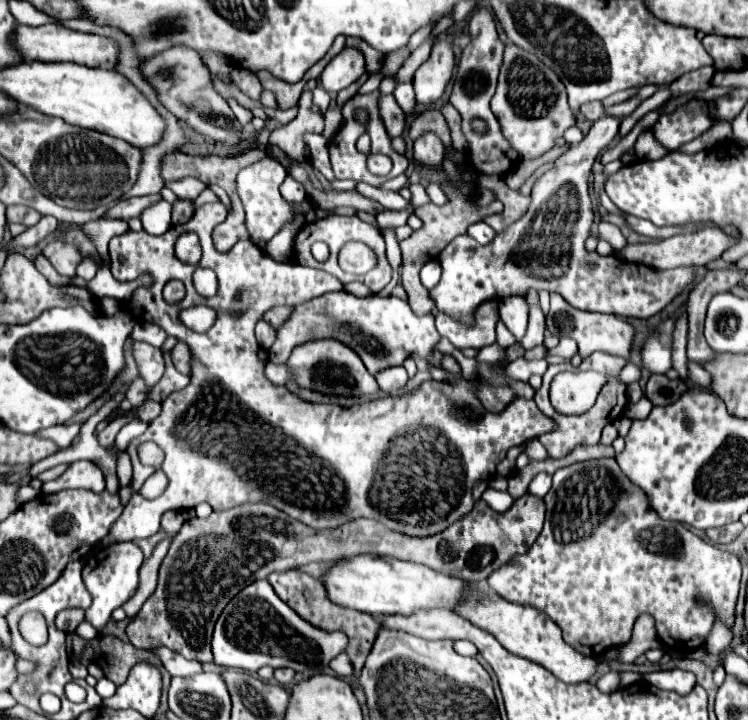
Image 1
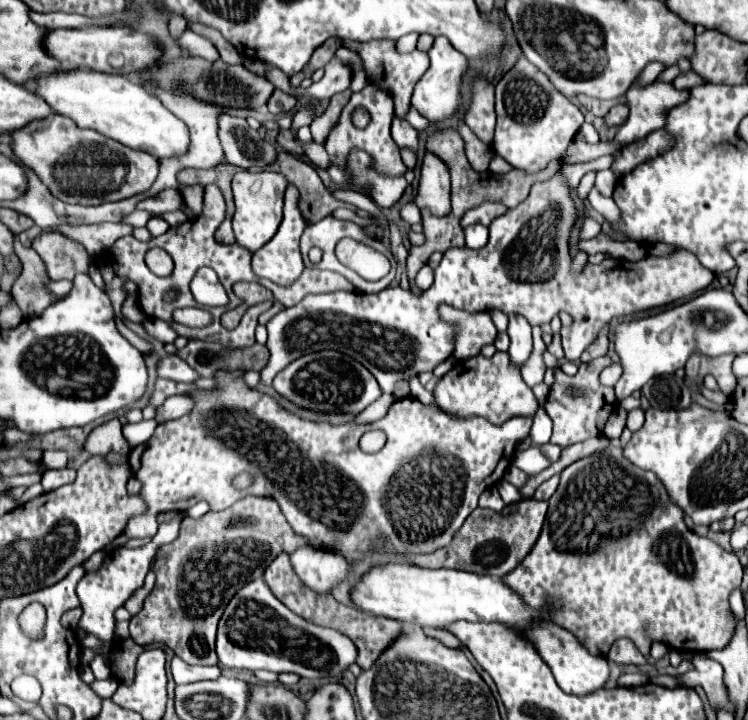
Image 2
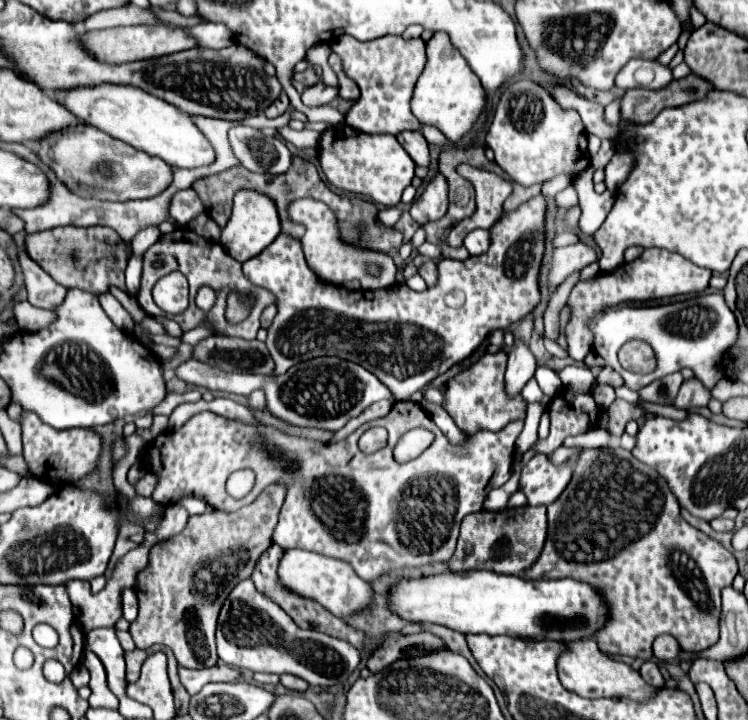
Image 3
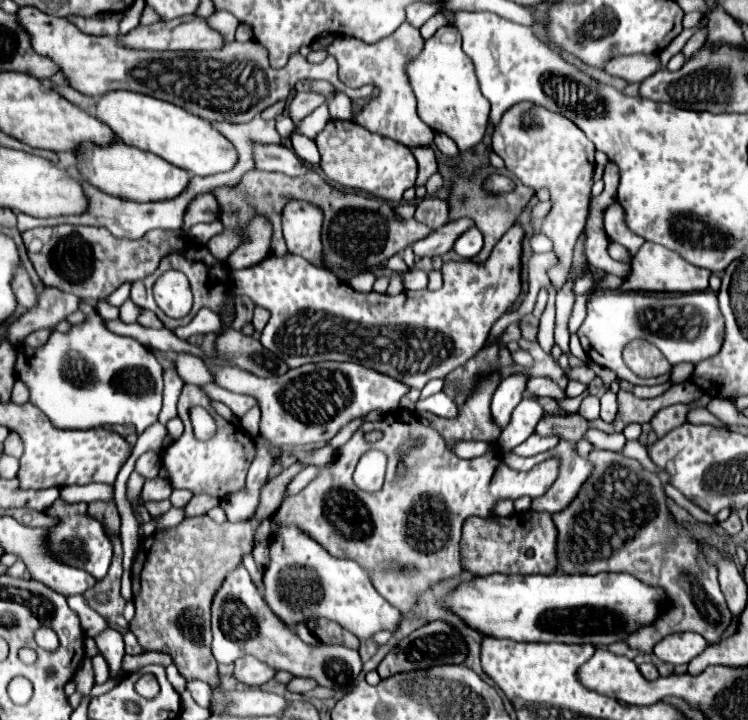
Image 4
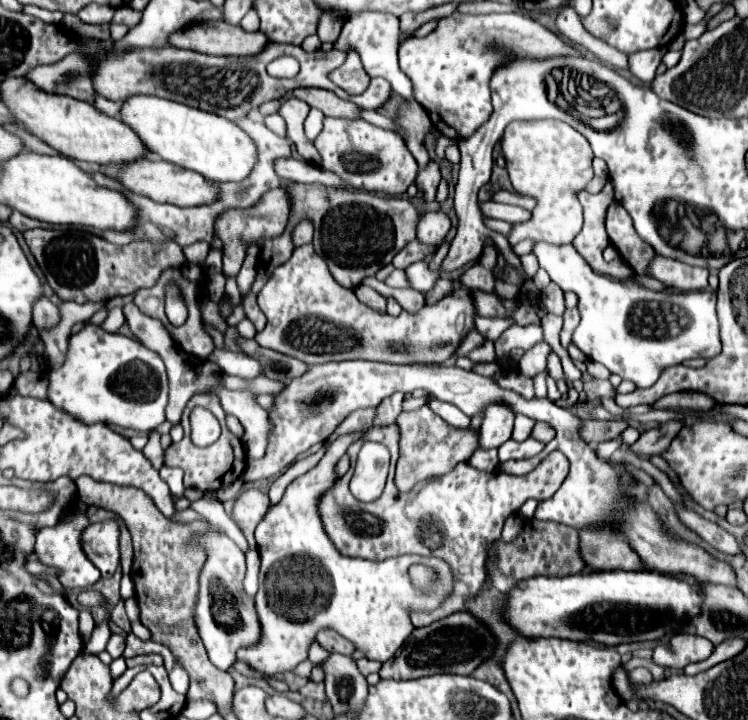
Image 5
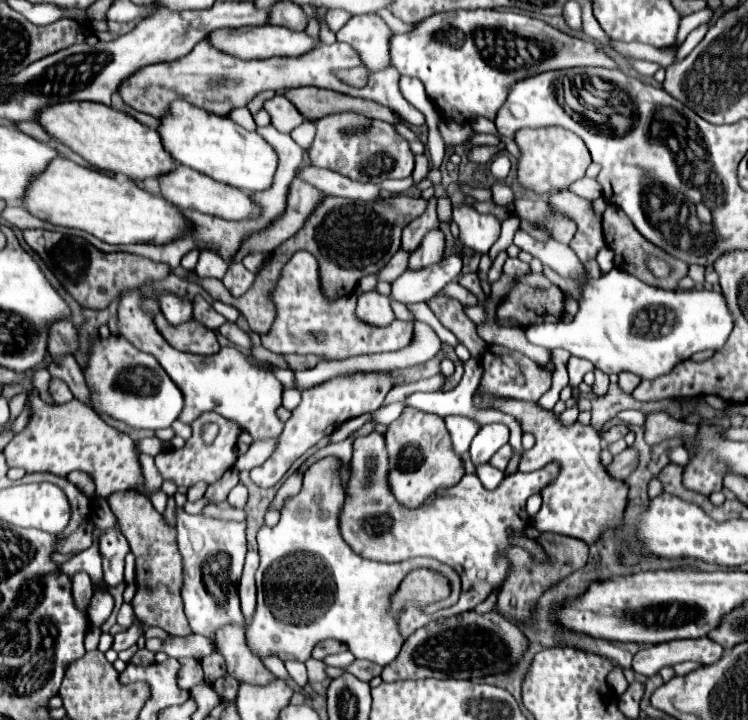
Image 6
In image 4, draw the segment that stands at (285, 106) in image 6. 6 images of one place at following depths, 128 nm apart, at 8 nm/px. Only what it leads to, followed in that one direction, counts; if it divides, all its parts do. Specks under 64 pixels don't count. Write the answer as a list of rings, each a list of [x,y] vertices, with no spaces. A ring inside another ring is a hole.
[[[298,92],[298,96],[290,104],[290,116],[292,116],[294,124],[298,124],[304,116],[308,116],[310,112],[314,112],[324,102],[326,102],[324,96],[316,94],[316,92]],[[292,134],[290,142],[292,142],[294,152],[296,152],[296,154],[298,154],[298,156],[300,156],[300,158],[306,162],[306,164],[316,166],[316,164],[320,162],[318,148],[316,148],[314,140],[310,140],[310,138],[306,138],[306,136],[300,136],[300,134]]]

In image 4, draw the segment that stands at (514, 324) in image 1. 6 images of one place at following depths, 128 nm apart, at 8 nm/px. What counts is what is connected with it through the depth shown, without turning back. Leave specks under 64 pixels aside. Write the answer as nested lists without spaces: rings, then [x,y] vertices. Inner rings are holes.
[[[516,372],[512,376],[506,376],[500,386],[494,392],[492,398],[492,418],[500,428],[508,426],[508,420],[512,416],[512,410],[518,406],[518,402],[522,400],[522,394],[526,390],[526,382],[528,382],[528,374],[524,372]]]

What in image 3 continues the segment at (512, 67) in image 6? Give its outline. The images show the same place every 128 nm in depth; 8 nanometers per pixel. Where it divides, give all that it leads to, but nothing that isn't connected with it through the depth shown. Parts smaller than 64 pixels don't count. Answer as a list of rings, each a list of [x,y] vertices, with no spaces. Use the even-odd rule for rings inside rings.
[[[436,32],[428,44],[428,62],[424,72],[420,74],[414,96],[412,96],[412,112],[422,124],[436,126],[450,142],[458,142],[476,122],[484,106],[484,88],[478,76],[472,72],[468,62],[452,48],[450,38],[444,32]]]

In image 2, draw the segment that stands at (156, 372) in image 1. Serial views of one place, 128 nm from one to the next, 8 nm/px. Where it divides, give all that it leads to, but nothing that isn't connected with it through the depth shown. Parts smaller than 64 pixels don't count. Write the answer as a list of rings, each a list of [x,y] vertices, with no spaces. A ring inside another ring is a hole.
[[[176,354],[174,356],[164,356],[158,366],[158,376],[166,378],[166,380],[174,380],[174,382],[186,382],[192,384],[198,376],[196,370],[192,370],[188,364],[184,364],[184,360],[180,360]]]

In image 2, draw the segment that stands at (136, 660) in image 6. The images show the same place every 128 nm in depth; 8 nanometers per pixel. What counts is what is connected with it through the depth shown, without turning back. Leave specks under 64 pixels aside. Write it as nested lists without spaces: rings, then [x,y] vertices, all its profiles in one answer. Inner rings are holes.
[[[114,640],[112,642],[112,678],[116,682],[124,684],[128,680],[134,680],[134,666],[138,656],[142,654],[142,646],[138,646],[134,640]]]

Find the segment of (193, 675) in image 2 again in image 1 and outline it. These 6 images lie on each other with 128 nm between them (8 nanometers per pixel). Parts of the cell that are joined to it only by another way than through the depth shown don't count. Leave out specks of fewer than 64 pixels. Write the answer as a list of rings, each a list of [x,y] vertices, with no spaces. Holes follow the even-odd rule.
[[[164,646],[154,648],[152,652],[154,652],[154,654],[160,658],[162,666],[164,666],[164,668],[170,672],[170,676],[190,676],[190,674],[196,674],[196,672],[202,672],[200,662],[186,660],[184,656],[176,654],[176,652],[172,652],[172,650],[164,648]]]

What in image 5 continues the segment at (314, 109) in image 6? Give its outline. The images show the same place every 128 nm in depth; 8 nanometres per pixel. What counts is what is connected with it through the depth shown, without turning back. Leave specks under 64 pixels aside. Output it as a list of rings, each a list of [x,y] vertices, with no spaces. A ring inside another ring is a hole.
[[[296,88],[294,96],[304,100],[306,104],[310,104],[312,108],[318,108],[324,112],[324,116],[332,116],[332,118],[358,118],[358,106],[354,106],[348,100],[338,98],[334,92],[330,90],[322,90],[322,88]]]

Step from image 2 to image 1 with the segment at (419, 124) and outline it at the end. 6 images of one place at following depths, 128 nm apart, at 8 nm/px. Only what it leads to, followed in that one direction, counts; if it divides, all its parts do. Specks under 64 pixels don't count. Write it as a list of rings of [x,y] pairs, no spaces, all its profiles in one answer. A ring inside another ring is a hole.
[[[396,82],[396,88],[394,88],[394,98],[396,102],[400,104],[400,108],[414,116],[414,106],[416,106],[416,98],[414,98],[414,90],[412,90],[412,84],[404,84],[404,82]]]

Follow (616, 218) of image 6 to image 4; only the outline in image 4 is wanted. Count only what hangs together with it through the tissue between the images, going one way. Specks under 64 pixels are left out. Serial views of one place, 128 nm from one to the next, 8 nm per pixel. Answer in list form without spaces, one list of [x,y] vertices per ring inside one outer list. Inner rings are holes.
[[[614,202],[614,204],[610,204],[606,208],[606,212],[604,212],[604,230],[614,242],[626,246],[632,254],[636,254],[640,250],[640,246],[644,244],[644,240],[640,236],[636,236],[634,232],[630,232],[626,228],[626,224],[624,224],[624,210],[620,208],[618,202]]]

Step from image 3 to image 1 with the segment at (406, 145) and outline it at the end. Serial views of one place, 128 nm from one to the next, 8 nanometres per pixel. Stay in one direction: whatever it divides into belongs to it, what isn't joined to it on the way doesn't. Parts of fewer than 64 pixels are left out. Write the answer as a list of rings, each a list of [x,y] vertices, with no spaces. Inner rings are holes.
[[[392,94],[378,98],[378,112],[380,112],[380,118],[384,122],[388,136],[392,136],[392,138],[400,136],[406,126],[406,116]]]

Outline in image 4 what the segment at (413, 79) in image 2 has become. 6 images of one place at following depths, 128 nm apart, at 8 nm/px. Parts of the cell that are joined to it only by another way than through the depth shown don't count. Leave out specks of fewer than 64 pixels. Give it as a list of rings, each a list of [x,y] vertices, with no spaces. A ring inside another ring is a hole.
[[[404,22],[392,36],[386,36],[376,44],[362,44],[362,40],[350,36],[336,36],[328,46],[328,54],[332,54],[338,60],[340,80],[344,84],[348,84],[350,88],[372,84],[380,90],[380,94],[368,100],[364,108],[354,114],[352,120],[374,134],[388,136],[410,148],[428,146],[434,138],[434,132],[416,114],[416,98],[406,74],[406,66],[420,54],[424,42],[419,29],[412,28],[408,22]]]

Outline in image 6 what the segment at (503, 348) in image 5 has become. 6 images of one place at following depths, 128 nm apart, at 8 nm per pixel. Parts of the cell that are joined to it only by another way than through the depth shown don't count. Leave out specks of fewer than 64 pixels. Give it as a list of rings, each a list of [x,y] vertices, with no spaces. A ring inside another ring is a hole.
[[[518,230],[514,244],[530,252],[558,276],[578,280],[580,310],[574,322],[534,324],[524,330],[530,344],[548,350],[564,348],[572,356],[590,360],[606,374],[632,372],[642,380],[668,374],[676,364],[702,350],[720,350],[732,332],[732,316],[722,294],[712,290],[662,290],[644,284],[628,272],[612,268],[600,278],[590,278],[580,258],[568,244],[556,240],[540,242]]]

